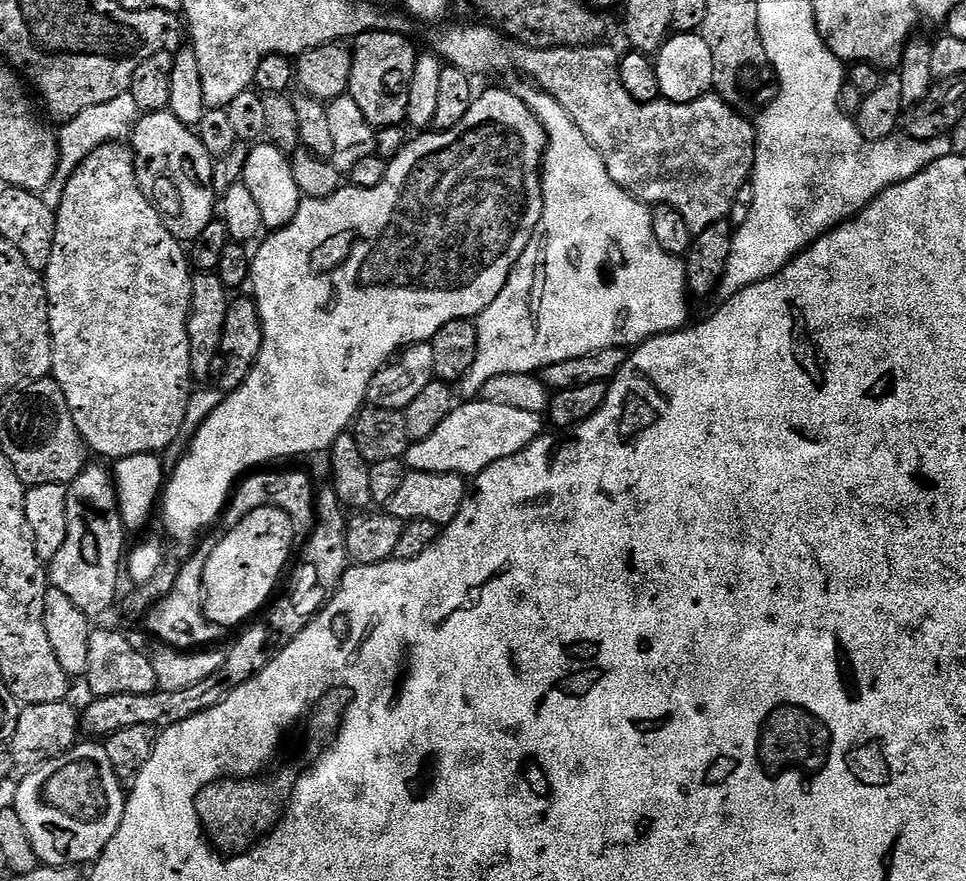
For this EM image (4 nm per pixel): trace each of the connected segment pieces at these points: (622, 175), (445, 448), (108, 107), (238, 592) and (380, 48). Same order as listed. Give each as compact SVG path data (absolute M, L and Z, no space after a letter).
M491 23L486 24L452 24L449 28L444 28L440 32L440 38L436 44L436 49L439 55L443 57L449 65L461 68L466 73L477 74L476 72L504 72L512 63L517 60L522 67L528 72L533 72L538 79L541 80L543 87L548 94L555 97L556 101L561 104L570 115L572 121L582 129L584 136L593 144L598 151L603 152L607 161L610 174L615 178L623 188L632 193L638 200L644 201L649 206L659 206L668 204L671 208L676 208L686 218L688 225L692 227L693 233L699 234L708 228L711 224L716 224L722 219L731 217L732 207L736 204L736 199L740 196L740 191L744 188L744 183L753 179L754 173L758 167L758 128L751 124L746 117L740 112L735 112L733 105L729 103L723 95L709 94L703 96L701 100L692 100L688 104L673 104L663 98L656 101L654 104L643 104L638 102L630 94L630 90L626 88L620 73L621 53L615 52L612 48L607 48L607 43L601 42L591 45L587 48L534 48L531 46L520 46L524 48L515 48L502 33L499 32L499 27L493 26Z
M483 398L468 403L472 404L461 403L455 408L434 434L412 441L403 456L411 471L475 478L482 470L494 466L494 462L526 450L545 431L541 414L530 414L530 410L514 410L514 406L502 406Z
M131 92L122 94L114 98L111 102L102 102L102 106L90 106L90 110L82 110L73 120L67 121L63 125L64 129L59 129L58 139L60 142L60 166L56 170L56 177L49 182L46 189L46 196L49 201L59 201L64 194L64 188L68 181L72 179L73 172L84 163L92 152L98 150L104 144L123 141L131 137L137 120L142 115L139 101L132 97Z
M259 508L242 523L223 533L225 536L217 542L216 549L208 552L208 565L204 571L206 607L211 620L218 622L226 630L232 630L235 624L240 624L243 620L250 619L255 612L269 607L270 601L277 595L276 587L284 576L284 567L292 556L296 532L298 533L298 525L290 513L283 512L281 508Z
M363 32L355 37L352 57L352 77L348 92L362 106L373 128L389 128L404 124L408 118L408 103L416 73L418 51L403 32Z

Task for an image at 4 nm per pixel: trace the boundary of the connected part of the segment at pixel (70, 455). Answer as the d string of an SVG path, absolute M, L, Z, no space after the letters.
M54 378L31 381L22 395L24 397L13 406L8 416L8 436L13 444L8 448L8 456L16 467L16 473L28 486L71 485L90 463L90 445L75 424L72 404Z

